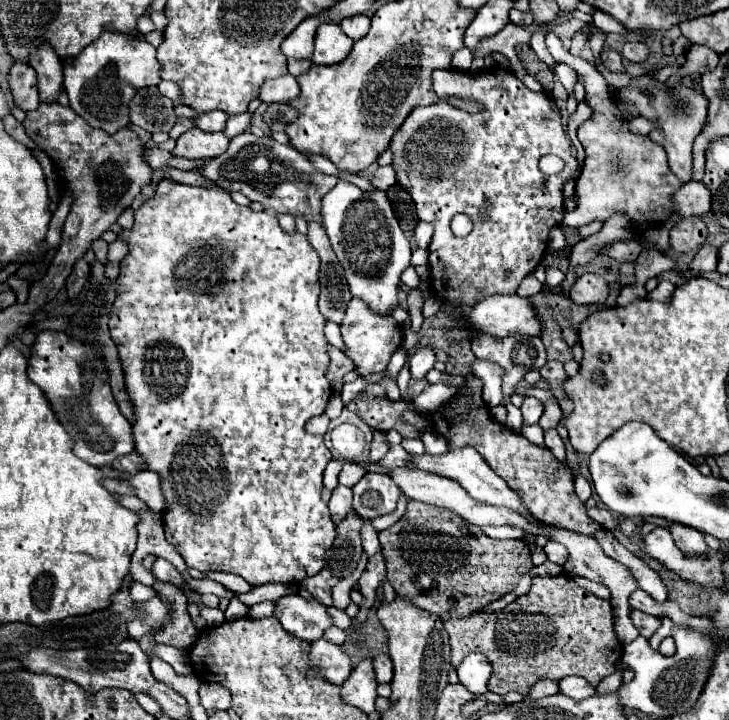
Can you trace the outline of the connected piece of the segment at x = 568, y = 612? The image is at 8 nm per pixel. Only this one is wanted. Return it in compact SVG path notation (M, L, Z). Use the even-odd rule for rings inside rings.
M535 576L529 594L517 598L515 602L507 604L503 610L497 612L475 612L465 618L451 618L443 620L443 626L449 634L451 642L451 666L457 668L459 660L463 660L471 652L481 652L487 656L489 664L493 666L493 674L489 678L489 690L495 694L519 692L527 694L535 682L543 678L561 680L565 676L583 676L591 684L599 684L605 676L609 676L623 650L613 630L613 610L611 604L605 600L595 598L585 588L579 588L573 578L559 576Z

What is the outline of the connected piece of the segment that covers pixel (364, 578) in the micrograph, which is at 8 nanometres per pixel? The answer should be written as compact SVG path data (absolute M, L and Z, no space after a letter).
M377 554L373 560L367 562L367 568L361 574L361 578L359 578L359 592L365 596L365 602L359 606L361 612L357 614L359 622L365 620L367 610L373 606L373 602L375 602L375 590L379 588L379 584L381 584L383 578L385 578L385 562L383 562L383 556Z

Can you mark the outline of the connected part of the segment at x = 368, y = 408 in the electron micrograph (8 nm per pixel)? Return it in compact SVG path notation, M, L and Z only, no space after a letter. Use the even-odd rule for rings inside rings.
M389 398L385 400L369 400L369 404L361 404L361 412L359 418L369 424L371 428L375 430L381 430L381 432L387 432L387 430L397 430L401 436L421 436L419 430L415 430L413 426L405 424L399 416L401 412L405 410L405 402L399 400L399 402L391 402Z

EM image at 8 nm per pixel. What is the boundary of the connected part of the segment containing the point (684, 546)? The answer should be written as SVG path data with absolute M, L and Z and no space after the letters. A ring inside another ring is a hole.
M671 524L671 534L673 540L679 542L679 550L687 556L705 556L709 552L705 540L703 540L703 532L695 530L695 528L687 528L683 524Z

